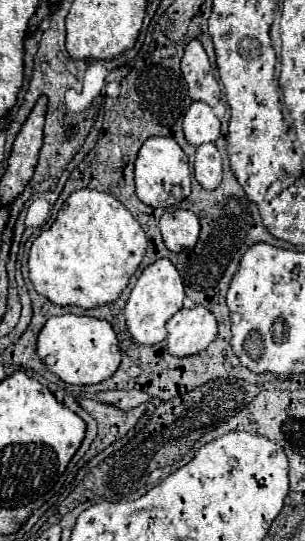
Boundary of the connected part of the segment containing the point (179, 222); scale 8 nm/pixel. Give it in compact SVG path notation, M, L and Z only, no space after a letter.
M176 209L160 219L160 231L166 247L178 253L182 249L192 249L196 245L196 239L200 235L200 221L192 211Z

